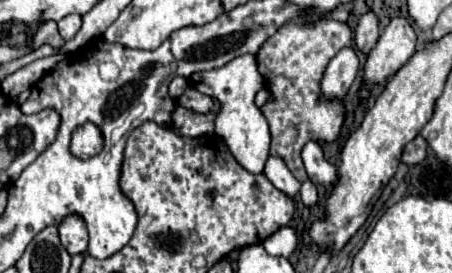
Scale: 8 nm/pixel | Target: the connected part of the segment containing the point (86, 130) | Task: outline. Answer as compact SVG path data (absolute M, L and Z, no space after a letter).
M87 122L83 126L79 126L75 132L73 132L73 138L71 138L71 152L77 156L77 158L91 158L95 154L99 154L103 150L103 136L101 136L101 130Z

